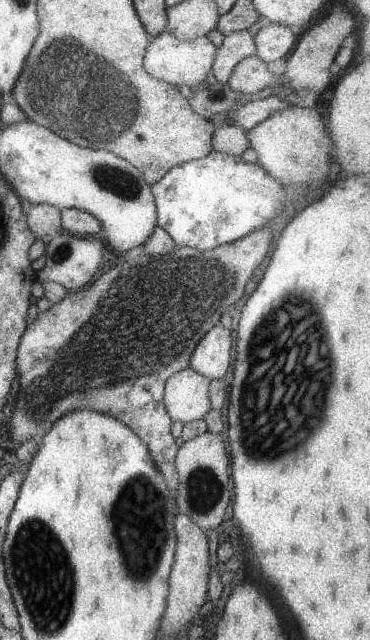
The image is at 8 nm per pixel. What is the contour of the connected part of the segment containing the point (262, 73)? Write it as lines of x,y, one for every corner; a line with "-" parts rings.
253,55
235,64
226,84
239,94
254,94
274,81
275,77
269,72
267,64

